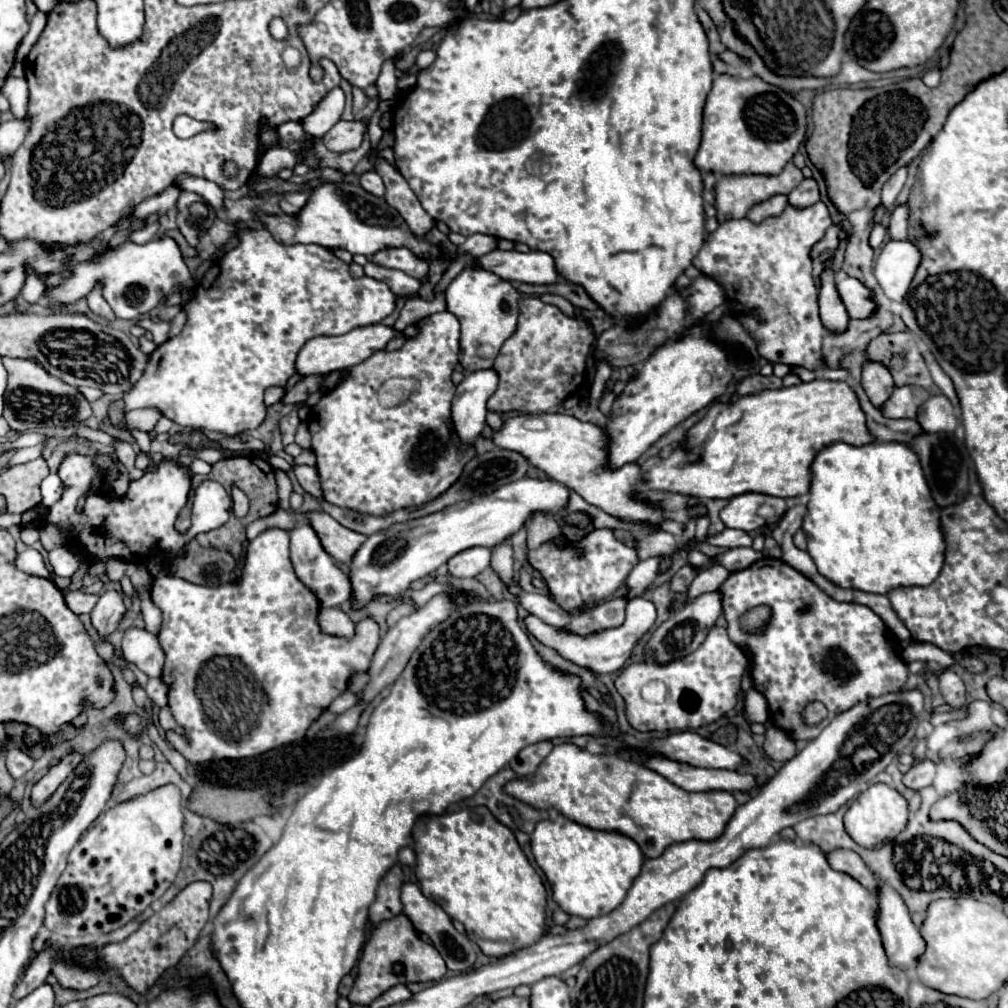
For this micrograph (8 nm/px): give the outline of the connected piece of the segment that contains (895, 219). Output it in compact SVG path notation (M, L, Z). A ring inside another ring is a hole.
M902 203L894 209L894 213L890 217L890 227L888 227L890 239L906 239L908 237L908 217L910 217L908 203Z

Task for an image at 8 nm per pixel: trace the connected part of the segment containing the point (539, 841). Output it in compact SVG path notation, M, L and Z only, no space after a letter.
M564 815L556 821L540 821L530 835L538 867L544 871L554 901L570 915L594 919L620 907L632 881L638 877L644 855L636 841L618 831L598 831Z

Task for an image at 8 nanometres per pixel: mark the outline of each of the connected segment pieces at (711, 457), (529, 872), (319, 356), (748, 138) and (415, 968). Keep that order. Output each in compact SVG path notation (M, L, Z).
M814 379L796 387L768 389L758 395L740 397L736 403L714 403L706 417L694 425L688 439L672 449L660 465L646 471L646 485L650 489L678 493L698 499L730 499L734 495L754 491L774 497L798 497L808 493L808 481L812 481L812 461L824 445L836 441L848 441L848 445L870 445L876 441L868 433L864 411L860 409L856 393L844 381Z
M486 807L424 817L414 829L414 851L418 859L416 877L422 893L436 901L452 919L458 919L466 927L466 935L482 949L484 955L498 957L514 953L516 949L524 949L524 945L532 945L536 937L548 933L546 887L516 843L514 833L498 823Z
M366 325L366 327L356 327L344 335L320 335L320 337L312 337L310 341L304 343L304 347L300 349L298 357L296 357L296 373L302 377L308 375L326 375L330 371L342 371L346 367L354 367L362 361L366 361L372 353L382 351L386 347L386 343L392 337L398 337L400 333L396 333L392 327L384 327L384 325Z
M716 75L704 105L702 143L694 157L700 171L720 175L780 175L806 137L806 111L792 95L758 77L736 81Z
M400 915L392 921L382 921L374 929L372 939L366 941L362 949L362 959L358 961L358 977L354 981L348 999L354 1005L370 1005L380 993L388 991L394 985L406 985L414 981L416 983L438 981L442 979L442 975L446 975L446 971L448 971L446 963L436 951L436 947L420 939L412 921L406 915Z

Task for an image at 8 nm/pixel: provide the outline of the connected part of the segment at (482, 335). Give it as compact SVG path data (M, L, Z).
M466 267L446 289L446 311L458 317L462 325L460 337L460 365L466 373L476 369L492 369L500 345L516 333L518 315L520 315L522 295L512 287L510 281L496 277L484 269Z

